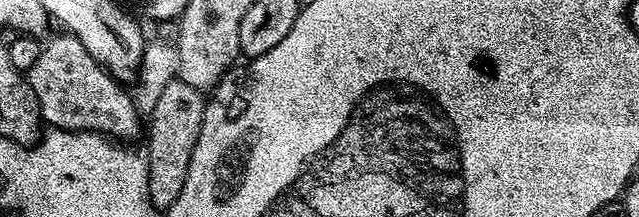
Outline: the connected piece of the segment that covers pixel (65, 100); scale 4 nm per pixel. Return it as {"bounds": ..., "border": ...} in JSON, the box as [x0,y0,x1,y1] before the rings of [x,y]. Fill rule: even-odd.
{"bounds":[28,32,140,140],"border":[[[62,32],[59,38],[54,38],[49,43],[48,41],[43,45],[40,56],[36,56],[36,64],[32,64],[32,68],[28,72],[28,81],[32,92],[36,92],[36,100],[38,101],[38,107],[42,113],[42,121],[47,127],[56,130],[89,130],[96,134],[105,134],[115,140],[130,140],[130,137],[138,130],[138,117],[140,117],[140,111],[135,104],[135,101],[125,94],[121,90],[119,79],[115,78],[110,70],[102,67],[92,56],[89,55],[88,49],[84,48],[84,44],[72,33]]]}

